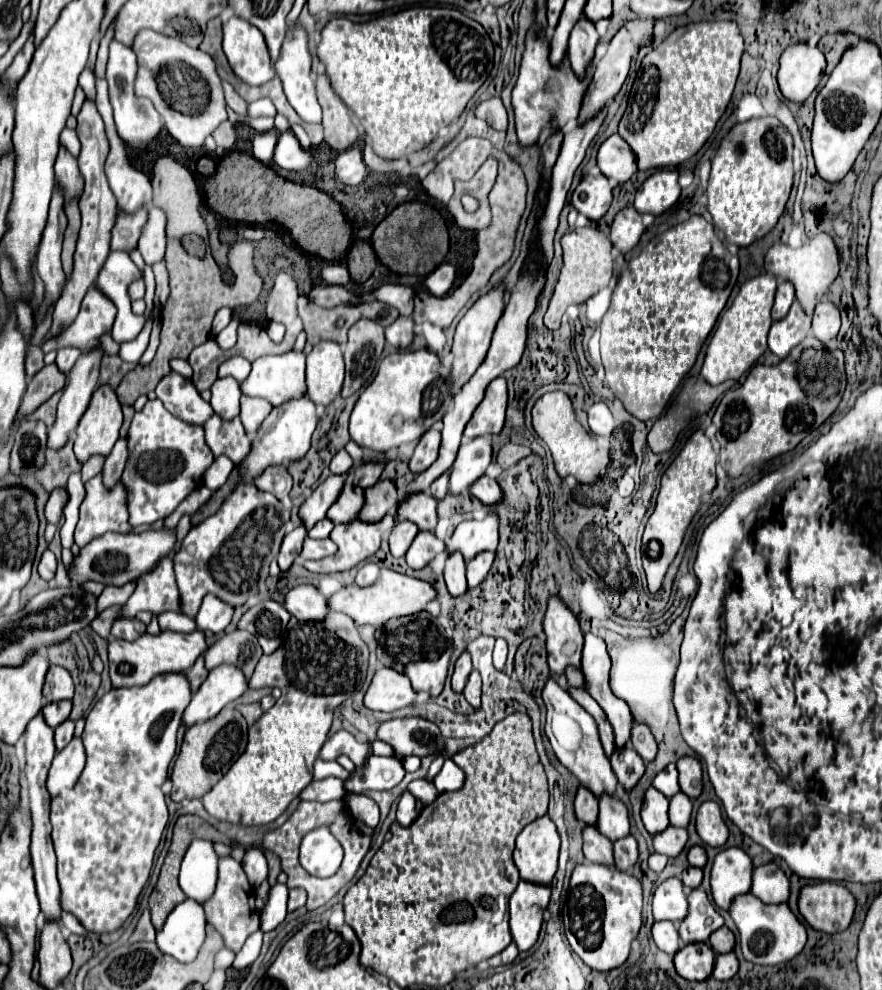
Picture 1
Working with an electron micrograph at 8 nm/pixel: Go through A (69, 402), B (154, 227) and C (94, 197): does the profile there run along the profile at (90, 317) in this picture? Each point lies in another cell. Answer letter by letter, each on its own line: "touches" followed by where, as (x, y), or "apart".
A: touches (91, 348)
B: apart
C: touches (80, 305)

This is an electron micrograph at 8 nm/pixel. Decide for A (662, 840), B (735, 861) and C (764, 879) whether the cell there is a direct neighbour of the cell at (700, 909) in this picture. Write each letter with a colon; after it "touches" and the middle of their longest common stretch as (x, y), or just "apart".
A: apart
B: touches (712, 900)
C: apart

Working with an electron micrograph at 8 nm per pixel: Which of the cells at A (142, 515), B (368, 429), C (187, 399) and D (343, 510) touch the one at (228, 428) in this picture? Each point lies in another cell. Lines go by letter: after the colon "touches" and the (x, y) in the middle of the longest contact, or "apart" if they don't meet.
A: touches (206, 443)
B: apart
C: touches (207, 419)
D: apart

